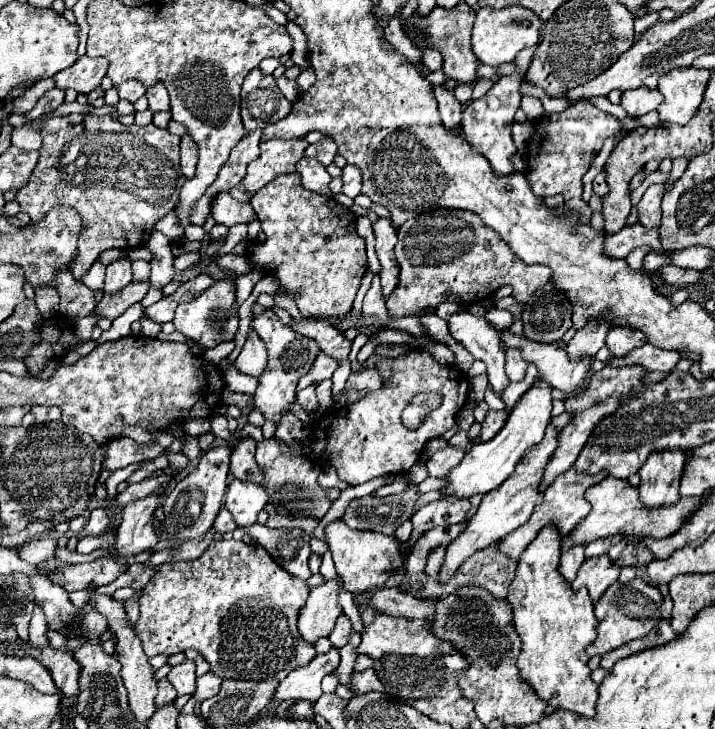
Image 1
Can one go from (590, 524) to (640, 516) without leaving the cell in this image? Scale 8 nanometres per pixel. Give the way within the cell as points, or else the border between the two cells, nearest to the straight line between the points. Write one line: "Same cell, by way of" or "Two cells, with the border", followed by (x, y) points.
Same cell, by way of (621, 517)

